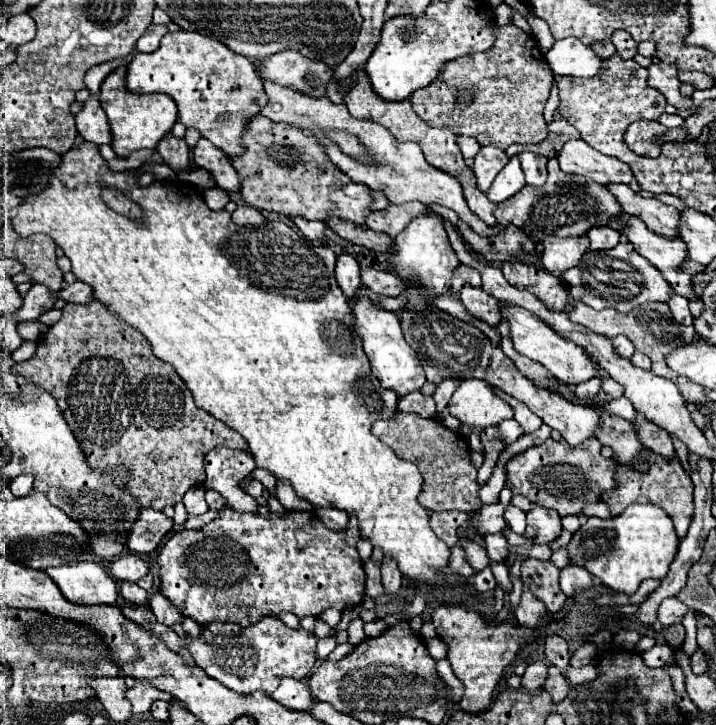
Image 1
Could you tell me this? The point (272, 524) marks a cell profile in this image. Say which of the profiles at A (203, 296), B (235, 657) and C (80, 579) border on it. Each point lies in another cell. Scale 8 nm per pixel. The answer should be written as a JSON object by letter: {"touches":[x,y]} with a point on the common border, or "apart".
{"A":{"touches":[358,523]},"B":{"touches":[238,622]},"C":"apart"}

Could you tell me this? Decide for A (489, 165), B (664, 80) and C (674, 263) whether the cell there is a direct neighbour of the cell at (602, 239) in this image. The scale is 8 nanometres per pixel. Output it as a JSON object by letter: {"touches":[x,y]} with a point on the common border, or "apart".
{"A":"apart","B":"apart","C":{"touches":[617,231]}}

